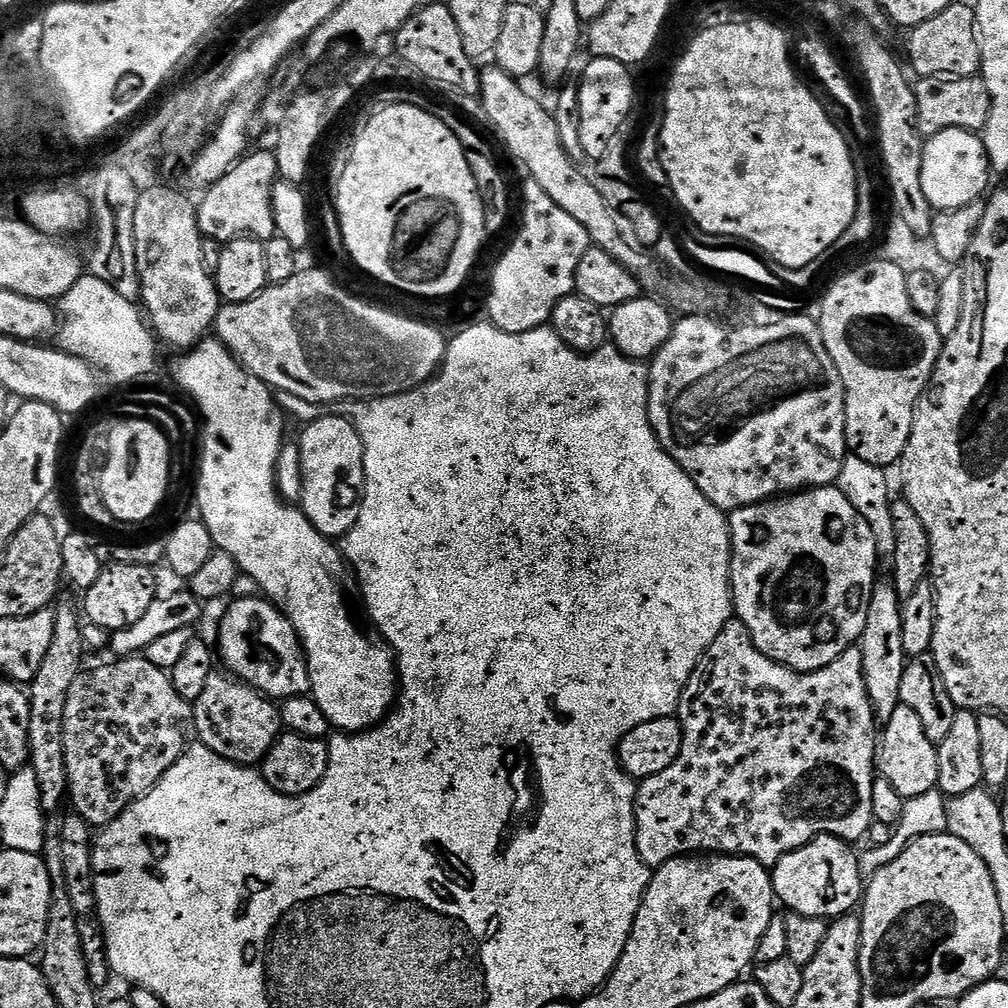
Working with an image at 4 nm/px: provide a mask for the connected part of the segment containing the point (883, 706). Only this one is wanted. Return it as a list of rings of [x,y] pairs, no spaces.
[[[877,579],[870,594],[870,610],[866,613],[866,630],[860,635],[859,649],[862,654],[862,674],[866,682],[866,694],[872,703],[872,709],[881,725],[890,722],[890,714],[900,704],[902,674],[906,657],[902,646],[902,610],[901,598],[891,579]]]

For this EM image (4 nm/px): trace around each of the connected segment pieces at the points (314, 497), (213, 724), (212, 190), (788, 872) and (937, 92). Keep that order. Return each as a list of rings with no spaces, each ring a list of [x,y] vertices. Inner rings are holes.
[[[320,414],[312,423],[303,425],[304,433],[298,437],[302,458],[302,494],[299,503],[306,518],[329,538],[343,538],[352,529],[360,513],[360,501],[364,490],[364,451],[358,430],[346,416]]]
[[[214,670],[192,704],[194,736],[214,754],[235,764],[263,765],[270,746],[282,734],[280,709],[254,686],[224,670]]]
[[[272,150],[249,151],[216,184],[207,185],[204,197],[199,198],[196,209],[197,225],[201,237],[209,241],[239,240],[251,238],[261,242],[276,235],[274,210],[272,209],[272,187],[278,182],[278,162]]]
[[[816,836],[806,846],[788,852],[771,869],[772,890],[777,901],[785,904],[788,912],[797,912],[806,918],[828,920],[838,916],[849,915],[852,908],[861,903],[866,887],[865,877],[860,874],[860,857],[857,849],[849,841],[836,836]]]
[[[979,75],[974,76],[922,76],[915,81],[916,131],[927,138],[942,134],[942,130],[961,128],[967,132],[983,133],[990,118],[990,90]]]

